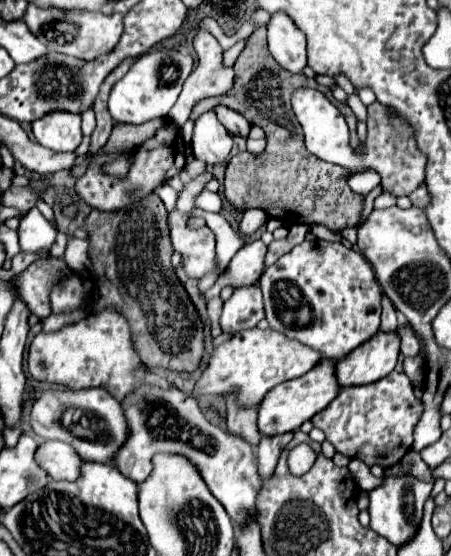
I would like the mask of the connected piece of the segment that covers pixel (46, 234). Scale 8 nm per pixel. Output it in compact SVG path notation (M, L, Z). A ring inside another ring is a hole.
M33 208L31 212L27 212L27 216L21 218L17 232L19 232L21 252L29 252L29 254L47 252L45 258L51 258L49 250L55 242L57 230L43 218L43 214L37 208Z

